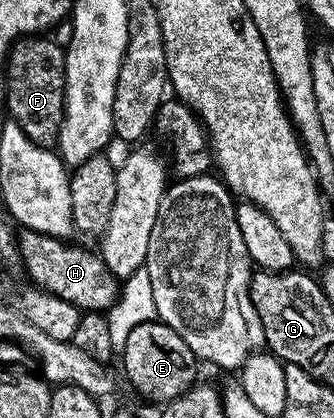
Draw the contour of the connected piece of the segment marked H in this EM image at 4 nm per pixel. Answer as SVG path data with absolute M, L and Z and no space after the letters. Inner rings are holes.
M31 229L18 234L18 247L22 251L22 269L34 280L33 284L44 293L54 293L60 299L72 303L80 311L100 313L113 307L118 301L120 279L108 271L104 259L97 252L69 245L69 240L49 237Z

